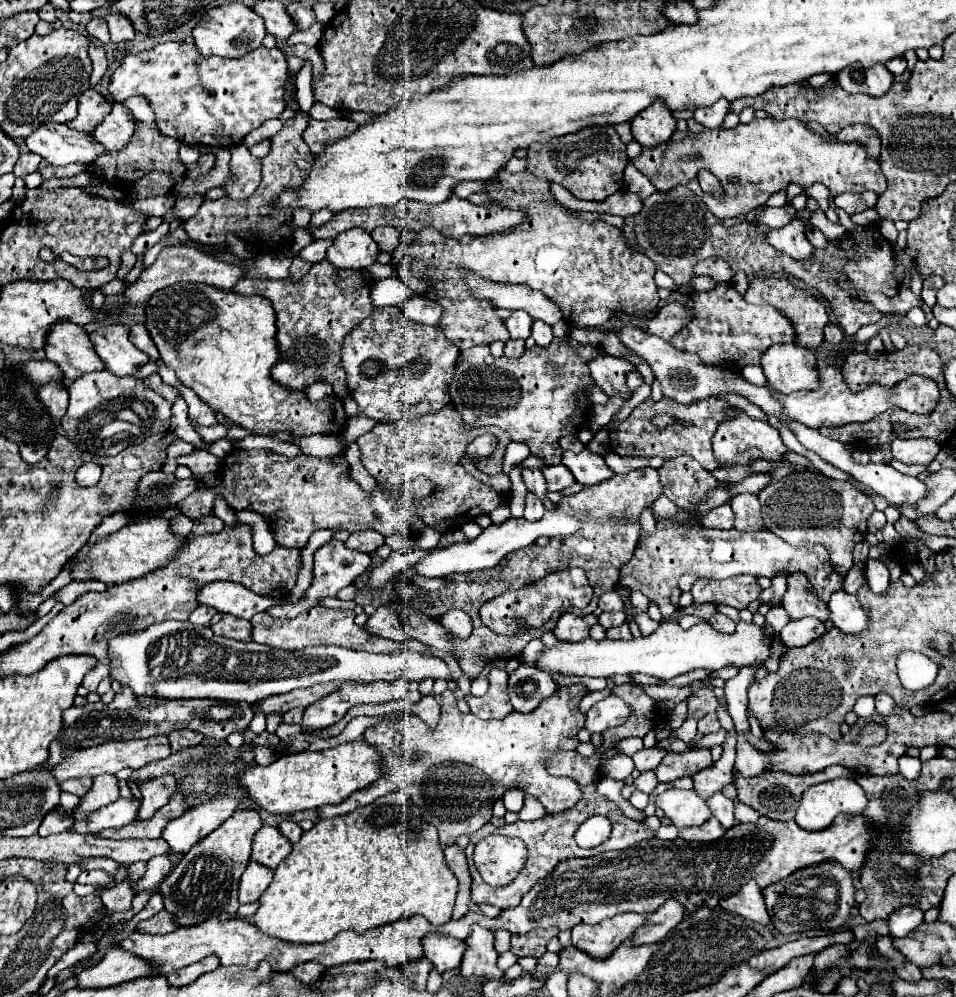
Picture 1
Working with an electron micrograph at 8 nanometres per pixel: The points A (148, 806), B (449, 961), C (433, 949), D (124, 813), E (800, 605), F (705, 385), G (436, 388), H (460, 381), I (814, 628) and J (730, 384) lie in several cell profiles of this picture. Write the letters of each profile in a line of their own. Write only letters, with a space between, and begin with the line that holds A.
A
B C
D
E
F J
G
H
I

